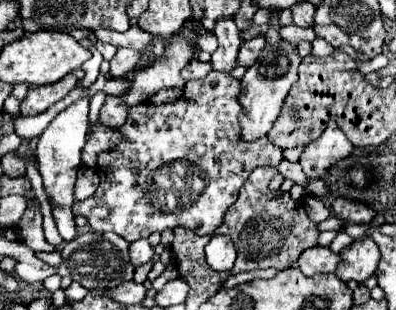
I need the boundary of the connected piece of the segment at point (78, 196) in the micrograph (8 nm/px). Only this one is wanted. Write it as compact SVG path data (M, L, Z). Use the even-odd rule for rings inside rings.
M81 168L77 174L77 184L75 184L75 200L85 200L87 196L93 196L93 192L99 186L97 172L91 168Z

